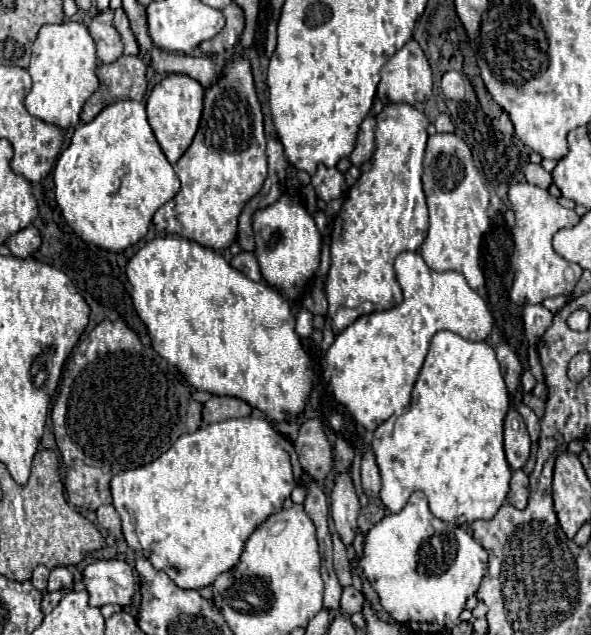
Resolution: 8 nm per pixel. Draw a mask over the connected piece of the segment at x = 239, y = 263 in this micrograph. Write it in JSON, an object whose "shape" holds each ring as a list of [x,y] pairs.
{"shape":[[[240,252],[240,254],[236,254],[230,264],[232,264],[236,270],[240,270],[244,276],[248,276],[250,280],[262,282],[262,274],[260,274],[258,262],[256,262],[256,258],[254,258],[252,252]]]}

